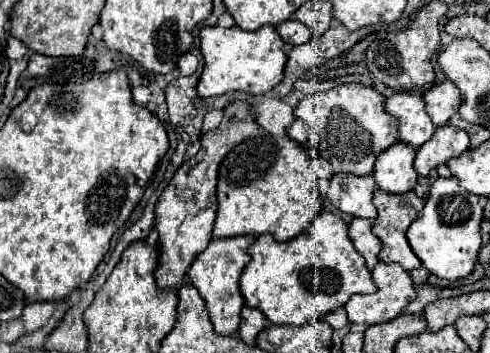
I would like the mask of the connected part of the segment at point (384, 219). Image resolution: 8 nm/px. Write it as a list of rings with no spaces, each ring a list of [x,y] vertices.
[[[375,190],[373,192],[373,204],[377,208],[377,220],[373,224],[373,234],[381,240],[383,244],[383,250],[379,252],[379,260],[381,262],[397,262],[401,264],[407,272],[415,270],[421,266],[419,258],[413,254],[407,238],[405,238],[405,232],[409,228],[409,224],[419,216],[419,212],[423,210],[425,206],[425,200],[419,198],[415,192],[407,192],[407,194],[389,194],[389,192],[383,192],[383,190]]]

